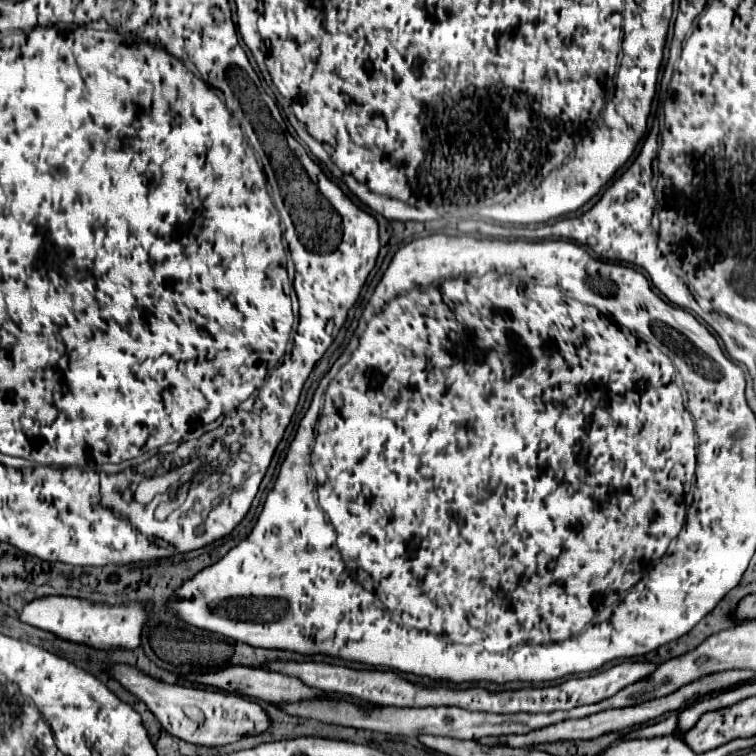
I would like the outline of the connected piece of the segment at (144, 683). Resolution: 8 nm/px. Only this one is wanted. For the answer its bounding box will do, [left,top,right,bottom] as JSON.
[111,665,271,747]

